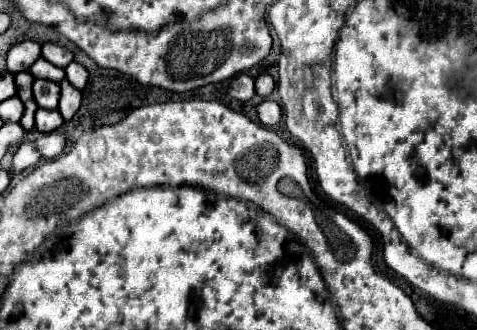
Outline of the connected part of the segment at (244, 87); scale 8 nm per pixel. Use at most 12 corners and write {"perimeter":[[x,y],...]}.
{"perimeter":[[249,74],[231,80],[229,96],[247,102],[255,96],[255,80]]}

